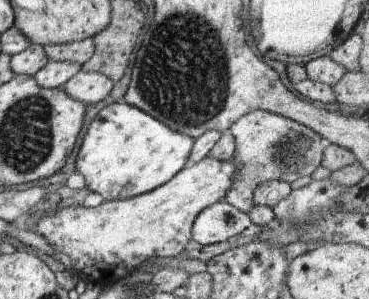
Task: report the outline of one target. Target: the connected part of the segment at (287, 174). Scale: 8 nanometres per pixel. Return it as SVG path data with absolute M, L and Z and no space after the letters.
M264 110L253 111L240 117L228 130L235 141L233 162L238 165L267 163L268 167L264 167L264 179L282 179L292 183L300 177L312 175L322 166L322 162L318 162L318 159L323 160L320 147L312 145L310 140L294 131L288 133L288 127L296 127L296 121L288 123L286 117Z

